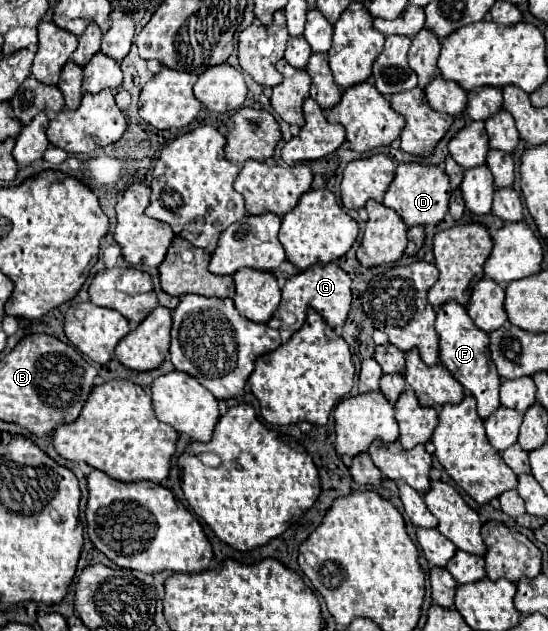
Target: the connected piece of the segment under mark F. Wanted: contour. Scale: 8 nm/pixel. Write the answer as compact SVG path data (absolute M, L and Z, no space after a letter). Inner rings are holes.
M454 300L438 308L436 332L440 336L440 362L454 374L454 378L464 386L464 390L478 400L480 418L490 416L500 406L500 398L498 398L500 376L494 362L488 358L488 342L490 342L488 334L482 332L472 322L466 308Z

